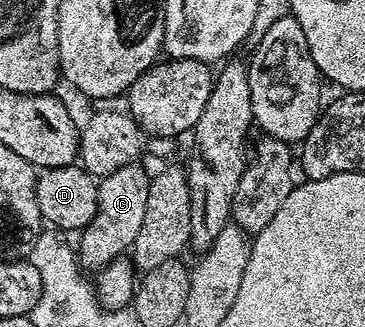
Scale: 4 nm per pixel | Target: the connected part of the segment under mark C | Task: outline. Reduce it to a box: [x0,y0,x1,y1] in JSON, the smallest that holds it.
[76,163,150,271]

